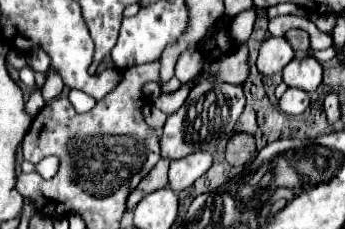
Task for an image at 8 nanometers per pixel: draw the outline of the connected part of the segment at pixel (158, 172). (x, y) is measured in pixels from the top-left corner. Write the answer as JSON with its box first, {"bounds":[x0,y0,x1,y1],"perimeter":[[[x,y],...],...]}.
{"bounds":[129,158,169,212],"perimeter":[[[161,158],[157,164],[155,164],[155,168],[139,182],[139,186],[135,188],[135,192],[131,192],[131,196],[129,196],[129,212],[149,194],[149,192],[155,192],[155,190],[159,190],[159,188],[163,188],[163,186],[167,186],[167,170],[169,170],[169,160],[167,158]]]}

